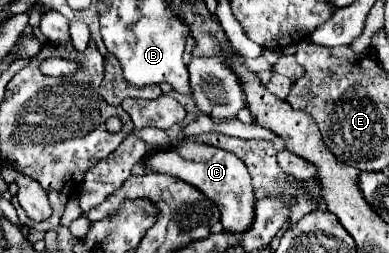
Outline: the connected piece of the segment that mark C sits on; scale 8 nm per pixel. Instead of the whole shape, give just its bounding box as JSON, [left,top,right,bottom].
[147,138,255,234]

